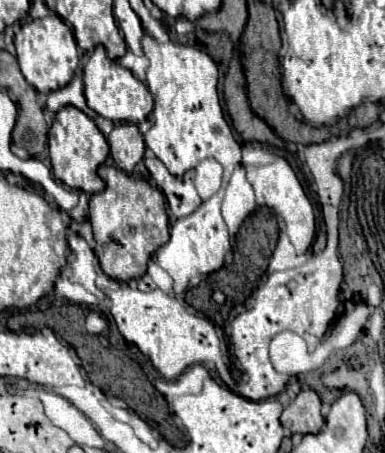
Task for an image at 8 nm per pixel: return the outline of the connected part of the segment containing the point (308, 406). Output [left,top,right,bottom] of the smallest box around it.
[281,389,323,433]

